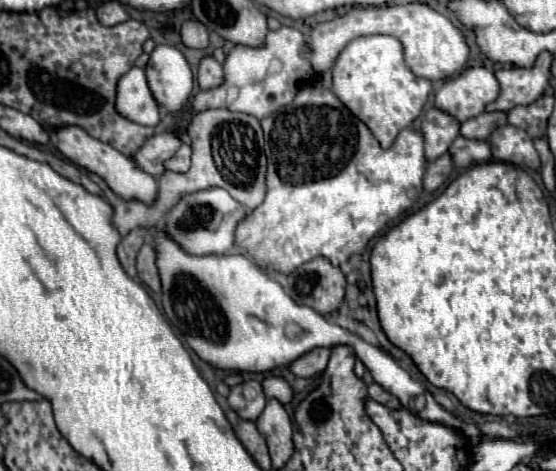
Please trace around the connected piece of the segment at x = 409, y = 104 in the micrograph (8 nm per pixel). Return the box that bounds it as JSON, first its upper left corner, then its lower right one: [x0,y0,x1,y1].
[332,35,432,149]

